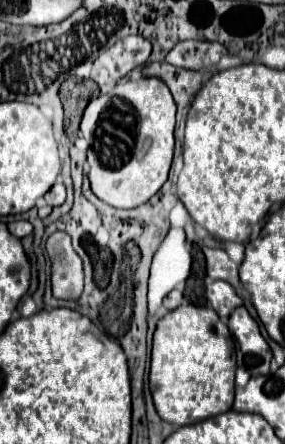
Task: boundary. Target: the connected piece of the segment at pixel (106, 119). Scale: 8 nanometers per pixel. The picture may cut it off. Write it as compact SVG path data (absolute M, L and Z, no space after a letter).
M141 77L135 81L117 83L109 93L101 93L99 97L91 99L81 119L81 133L87 135L87 139L91 141L89 181L93 193L101 201L119 209L133 209L147 203L167 181L175 149L173 131L175 131L175 101L165 81L157 77Z

